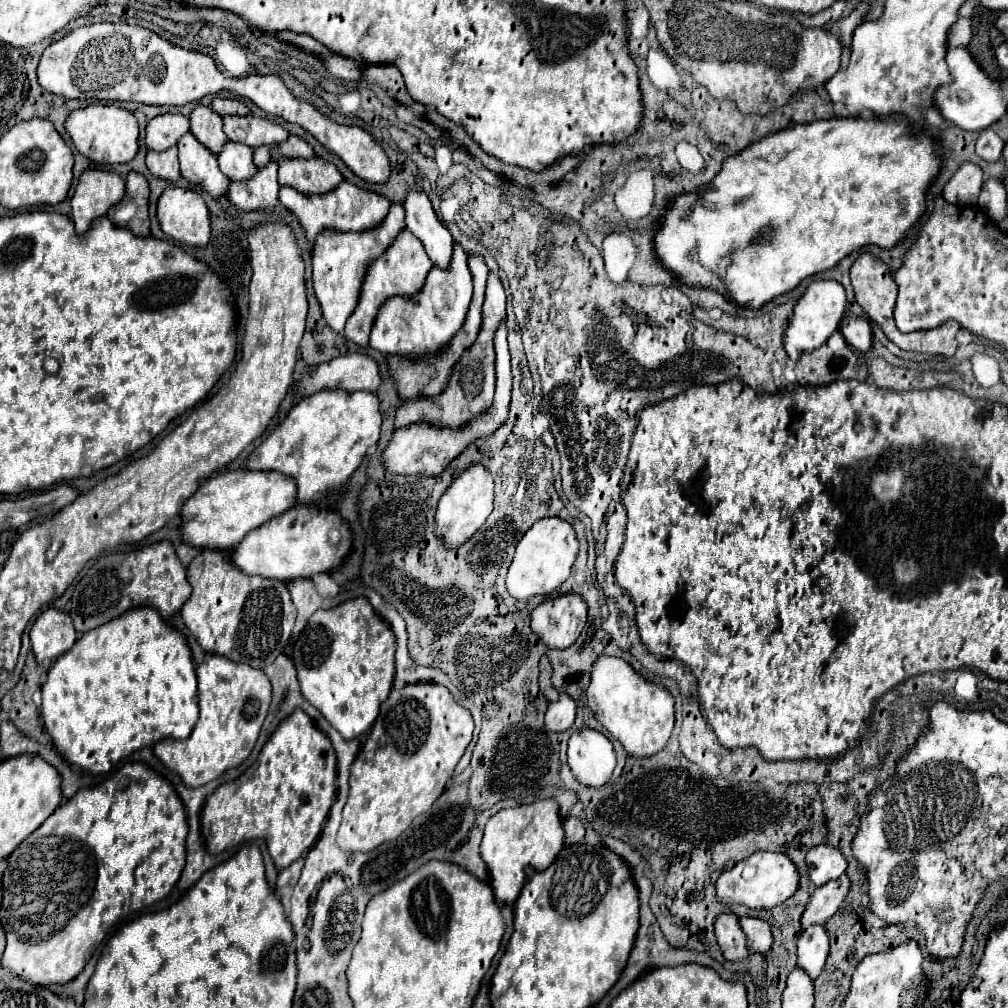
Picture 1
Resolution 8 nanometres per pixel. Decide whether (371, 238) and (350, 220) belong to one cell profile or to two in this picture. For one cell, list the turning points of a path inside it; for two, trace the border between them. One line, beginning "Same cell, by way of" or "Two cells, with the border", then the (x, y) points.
Two cells, with the border (315, 238), (324, 229), (343, 232), (362, 232), (366, 231), (366, 229), (373, 229), (384, 220), (391, 203)

